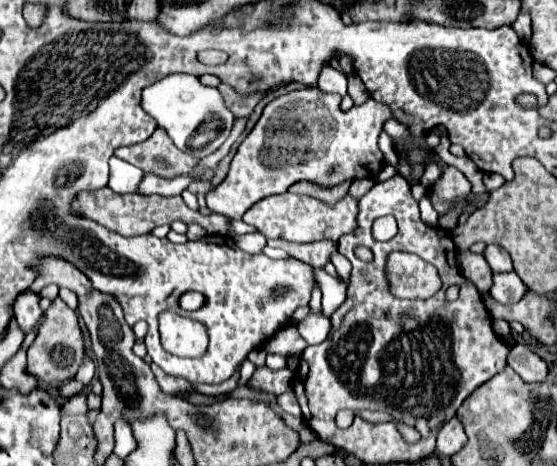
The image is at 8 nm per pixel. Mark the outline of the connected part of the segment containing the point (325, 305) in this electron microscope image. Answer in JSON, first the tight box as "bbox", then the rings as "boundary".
{"bbox":[313,267,347,317],"boundary":[[[313,267],[313,272],[320,284],[321,291],[323,291],[321,311],[323,311],[323,315],[331,317],[335,313],[335,309],[345,301],[347,283],[343,279],[331,277],[323,268]]]}

